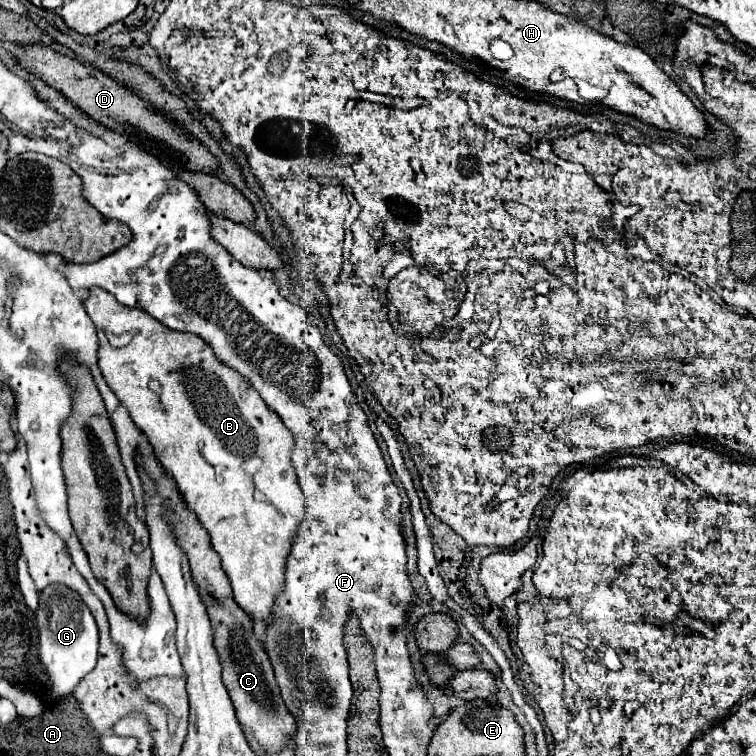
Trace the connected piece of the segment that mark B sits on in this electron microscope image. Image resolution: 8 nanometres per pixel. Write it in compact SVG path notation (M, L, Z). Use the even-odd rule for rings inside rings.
M94 287L90 289L90 297L84 301L84 307L88 311L88 315L92 317L92 321L98 327L98 339L100 339L100 347L98 347L98 365L100 371L108 383L108 387L114 391L114 395L120 399L120 403L128 409L132 421L136 423L136 427L148 437L156 459L160 461L160 465L164 467L164 471L176 481L176 487L182 495L182 499L186 501L188 509L198 517L200 525L208 531L210 535L210 545L212 549L218 553L220 561L222 561L222 569L226 571L232 591L234 591L234 601L258 623L262 623L264 627L270 627L274 623L274 603L276 597L280 595L282 587L284 587L284 567L286 561L292 553L292 539L298 535L300 523L306 517L306 499L302 493L302 487L298 483L298 475L296 475L296 467L292 467L292 451L296 447L296 439L292 439L292 433L288 431L288 427L284 427L284 423L280 423L280 417L276 413L272 413L272 409L264 403L264 399L260 399L258 391L248 383L248 379L244 379L238 371L230 371L230 367L226 363L220 363L220 359L216 359L216 353L212 351L212 347L208 347L208 343L204 343L204 339L200 339L198 335L192 335L188 331L174 331L170 327L164 327L164 323L158 323L156 319L152 319L152 315L148 315L146 311L138 309L138 307L124 307L122 303L116 303L116 299L112 299L112 295L108 295L108 291ZM134 331L136 335L132 337L132 341L124 347L114 347L110 341L110 335L122 335ZM150 379L158 379L162 383L162 393L156 395L148 389L148 381ZM202 453L220 453L220 477L216 475L216 469L212 463L206 461L206 457Z

